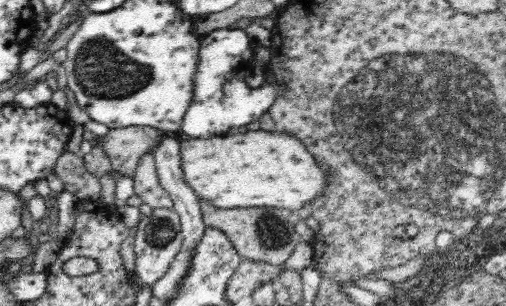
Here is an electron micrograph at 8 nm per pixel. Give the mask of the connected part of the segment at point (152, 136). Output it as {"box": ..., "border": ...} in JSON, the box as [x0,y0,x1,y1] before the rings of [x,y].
{"box":[102,126,162,178],"border":[[[131,126],[108,131],[108,134],[102,137],[102,144],[105,154],[110,159],[112,171],[133,178],[139,159],[156,148],[161,143],[162,136],[162,131],[146,126]]]}

